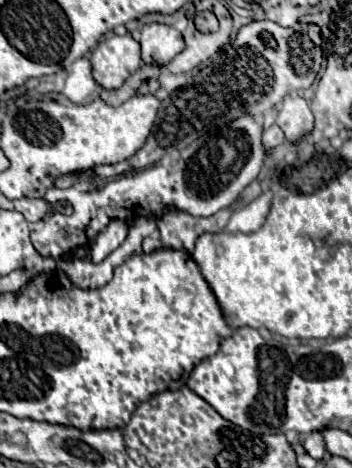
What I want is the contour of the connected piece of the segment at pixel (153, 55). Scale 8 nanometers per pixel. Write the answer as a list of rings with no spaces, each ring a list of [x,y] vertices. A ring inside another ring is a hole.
[[[152,22],[142,28],[140,46],[142,46],[142,58],[146,62],[164,64],[184,50],[184,38],[176,28]]]

